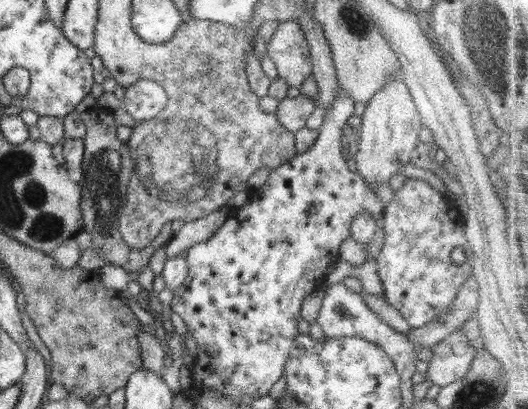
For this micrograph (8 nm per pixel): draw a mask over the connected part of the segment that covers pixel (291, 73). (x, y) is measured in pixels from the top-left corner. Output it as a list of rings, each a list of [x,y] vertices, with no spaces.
[[[296,21],[280,22],[270,42],[266,45],[268,56],[276,64],[279,79],[286,82],[288,87],[299,88],[311,74],[311,49],[306,35],[300,24]]]

